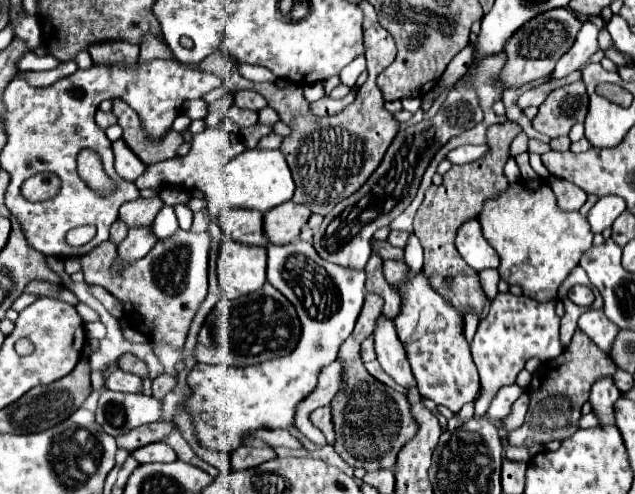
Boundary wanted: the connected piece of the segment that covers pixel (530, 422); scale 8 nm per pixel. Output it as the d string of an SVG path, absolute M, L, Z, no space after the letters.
M580 328L574 332L572 342L566 350L546 360L538 366L528 386L530 404L526 412L526 420L522 428L508 434L510 446L534 446L534 444L548 444L552 440L566 440L578 430L580 408L590 396L590 388L596 380L612 376L616 372L616 364L612 358L606 358L606 352L600 350Z

